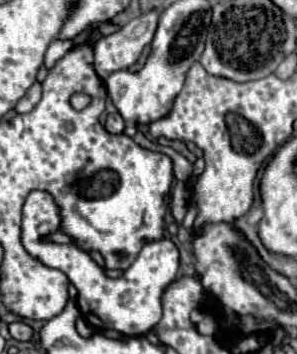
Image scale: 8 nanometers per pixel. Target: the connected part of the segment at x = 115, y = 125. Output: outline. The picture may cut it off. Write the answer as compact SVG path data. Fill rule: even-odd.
M113 112L113 114L109 114L109 116L107 116L105 130L107 130L109 134L121 134L121 132L123 132L123 128L125 128L125 122L123 122L123 118L121 118L121 114L119 114L119 112Z

